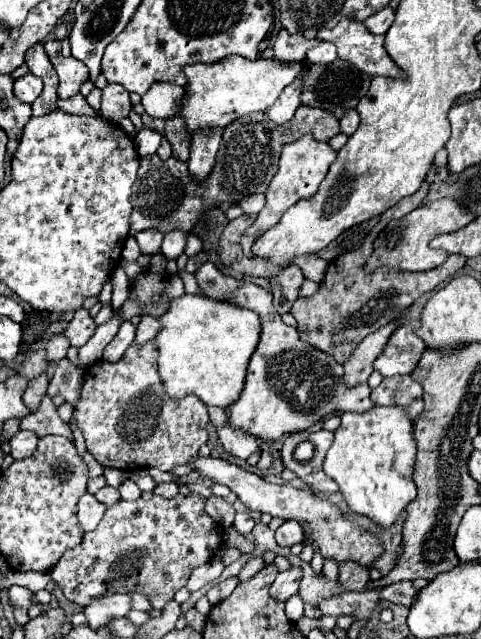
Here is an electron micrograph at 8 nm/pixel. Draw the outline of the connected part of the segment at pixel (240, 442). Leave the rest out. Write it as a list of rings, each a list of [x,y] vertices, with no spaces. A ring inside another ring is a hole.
[[[225,424],[221,430],[219,430],[219,440],[223,444],[223,448],[241,458],[241,460],[247,460],[253,452],[259,450],[259,444],[257,440],[253,440],[251,436],[241,436],[241,432],[237,432],[235,428],[231,428],[231,424]]]

